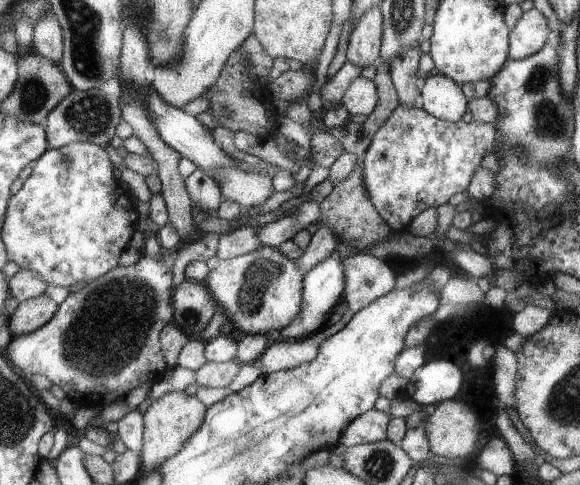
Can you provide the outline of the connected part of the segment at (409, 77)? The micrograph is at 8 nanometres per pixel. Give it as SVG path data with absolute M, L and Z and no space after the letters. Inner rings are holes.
M418 44L407 49L393 62L391 75L399 94L399 104L402 106L421 106L421 89L426 81L419 75L422 55Z

